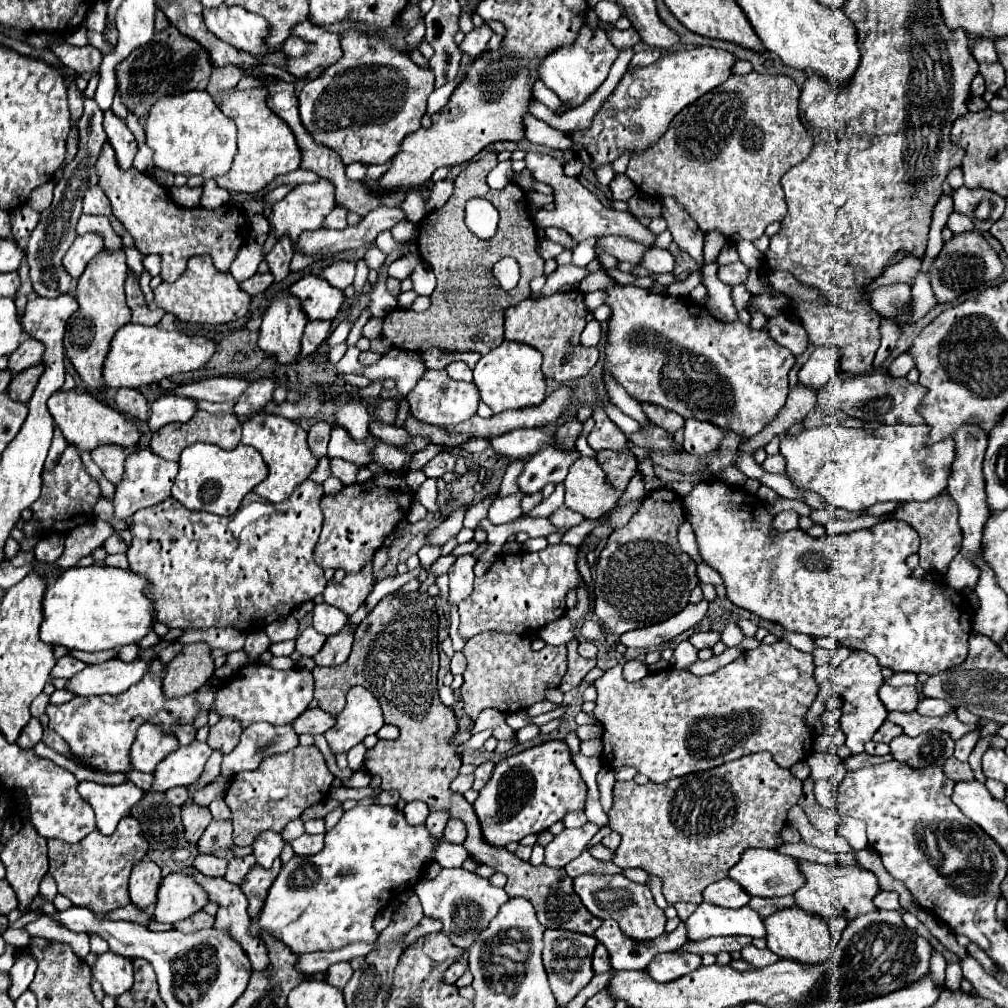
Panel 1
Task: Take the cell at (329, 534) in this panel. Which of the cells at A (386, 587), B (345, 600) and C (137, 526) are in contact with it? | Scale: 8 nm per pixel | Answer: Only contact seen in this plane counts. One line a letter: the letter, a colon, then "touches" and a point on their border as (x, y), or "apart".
A: apart
B: touches (360, 569)
C: touches (319, 535)

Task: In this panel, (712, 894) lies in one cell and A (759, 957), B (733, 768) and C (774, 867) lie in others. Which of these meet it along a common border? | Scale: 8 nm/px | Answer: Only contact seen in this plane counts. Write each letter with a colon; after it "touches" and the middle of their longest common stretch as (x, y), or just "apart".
A: apart
B: touches (710, 884)
C: touches (739, 886)

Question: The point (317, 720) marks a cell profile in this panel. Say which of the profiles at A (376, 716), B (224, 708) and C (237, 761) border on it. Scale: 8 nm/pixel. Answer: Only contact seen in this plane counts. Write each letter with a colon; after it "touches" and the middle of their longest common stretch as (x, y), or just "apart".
A: touches (333, 726)
B: touches (298, 715)
C: touches (294, 730)

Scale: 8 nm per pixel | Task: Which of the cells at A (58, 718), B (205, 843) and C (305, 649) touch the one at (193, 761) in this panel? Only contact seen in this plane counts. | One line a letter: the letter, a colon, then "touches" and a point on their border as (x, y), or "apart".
A: touches (152, 782)
B: apart
C: apart

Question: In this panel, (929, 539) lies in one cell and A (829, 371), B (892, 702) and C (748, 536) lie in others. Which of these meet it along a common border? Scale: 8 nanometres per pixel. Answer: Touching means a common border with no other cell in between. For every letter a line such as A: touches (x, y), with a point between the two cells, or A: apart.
A: apart
B: apart
C: touches (913, 529)

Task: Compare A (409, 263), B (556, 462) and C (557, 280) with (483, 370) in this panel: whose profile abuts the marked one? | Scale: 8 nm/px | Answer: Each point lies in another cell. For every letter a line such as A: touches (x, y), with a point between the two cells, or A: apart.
A: apart
B: apart
C: apart

